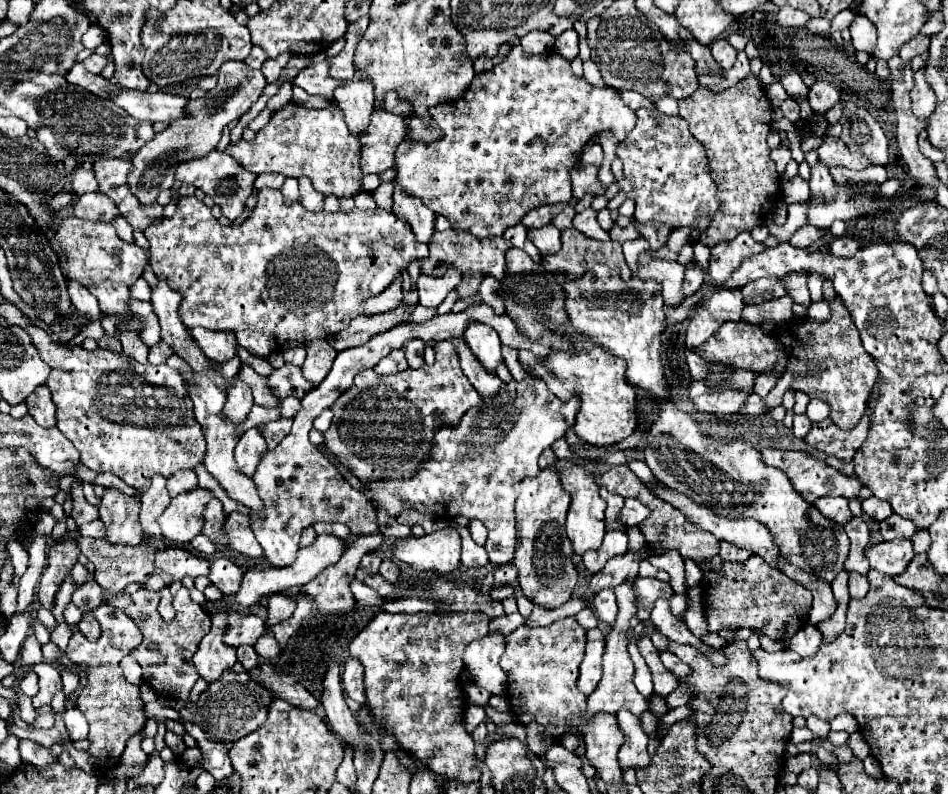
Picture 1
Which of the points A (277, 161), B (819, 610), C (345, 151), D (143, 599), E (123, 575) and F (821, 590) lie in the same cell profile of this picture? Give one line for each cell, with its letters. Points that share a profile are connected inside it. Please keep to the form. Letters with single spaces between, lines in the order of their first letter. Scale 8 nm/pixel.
A C
B F
D
E

